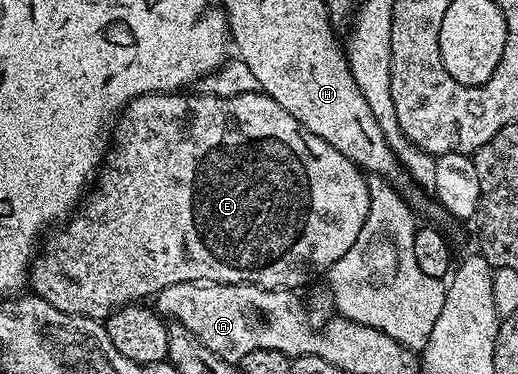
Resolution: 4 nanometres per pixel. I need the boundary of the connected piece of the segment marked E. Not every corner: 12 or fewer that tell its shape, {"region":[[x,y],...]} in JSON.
{"region":[[147,92],[31,264],[100,319],[297,286],[371,184],[266,92]]}

